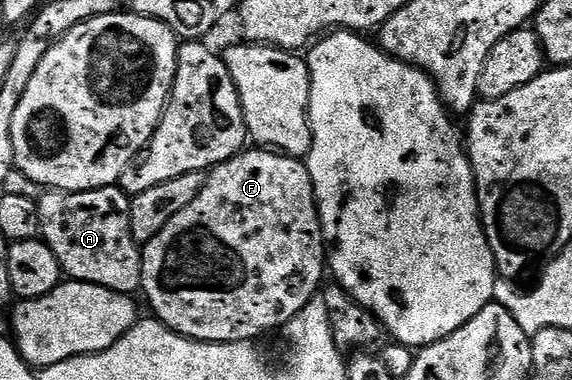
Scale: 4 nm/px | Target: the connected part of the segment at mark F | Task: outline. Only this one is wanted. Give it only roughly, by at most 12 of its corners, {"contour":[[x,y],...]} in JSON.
{"contour":[[259,146],[142,248],[203,344],[288,324],[326,245],[303,159]]}

